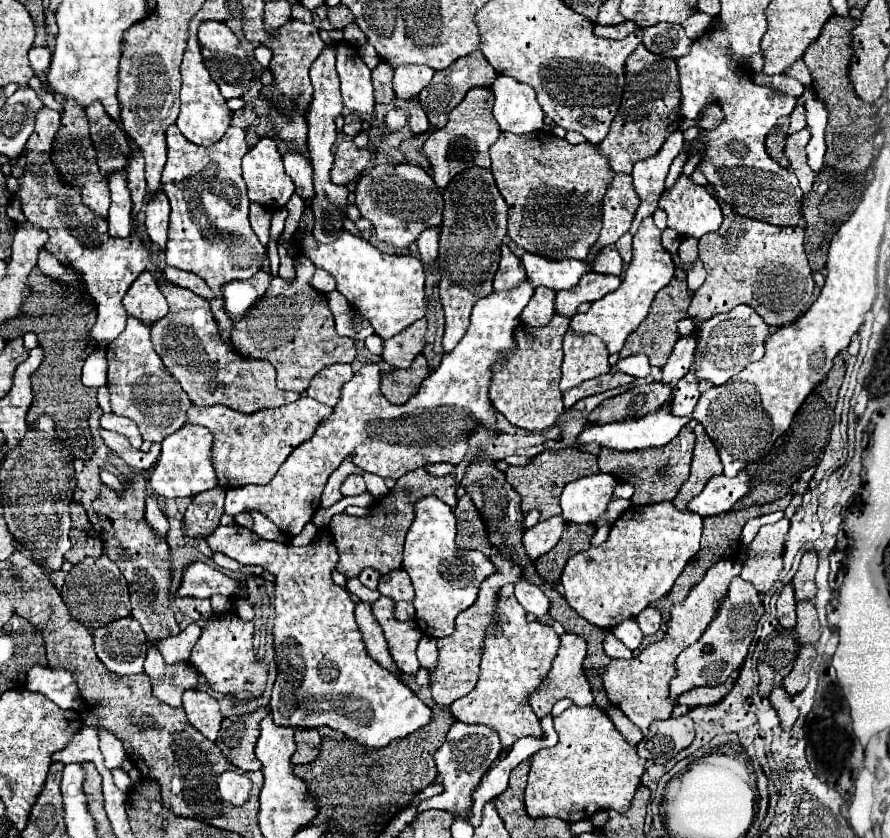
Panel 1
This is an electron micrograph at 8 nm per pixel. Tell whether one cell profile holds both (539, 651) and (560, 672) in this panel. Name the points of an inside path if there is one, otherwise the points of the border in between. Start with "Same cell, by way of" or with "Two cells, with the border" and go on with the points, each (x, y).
Two cells, with the border (528, 696), (531, 694), (531, 691), (534, 691), (542, 684), (542, 680), (550, 671), (553, 659), (556, 657), (560, 645), (559, 636)

